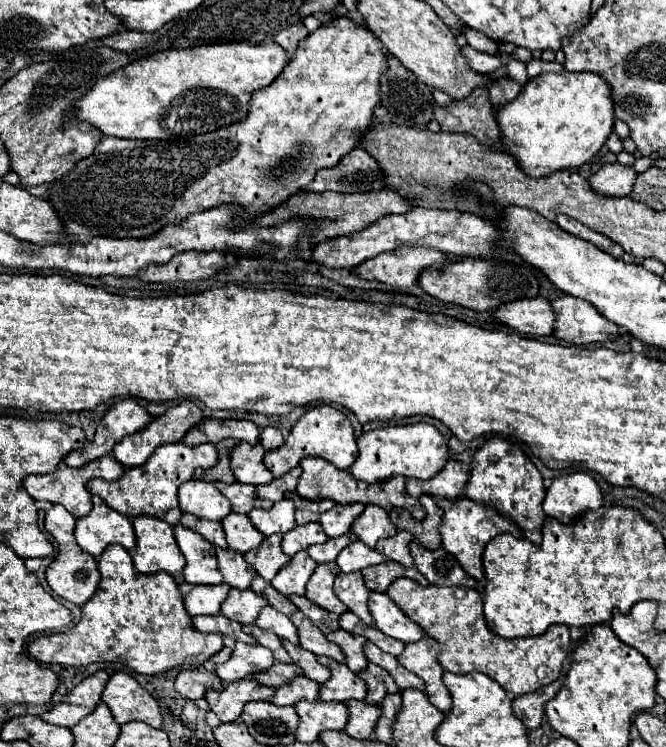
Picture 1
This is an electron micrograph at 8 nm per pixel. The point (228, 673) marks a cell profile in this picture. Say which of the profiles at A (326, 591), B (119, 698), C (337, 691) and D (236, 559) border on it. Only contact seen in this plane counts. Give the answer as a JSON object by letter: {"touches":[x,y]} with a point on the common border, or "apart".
{"A":"apart","B":"apart","C":"apart","D":"apart"}

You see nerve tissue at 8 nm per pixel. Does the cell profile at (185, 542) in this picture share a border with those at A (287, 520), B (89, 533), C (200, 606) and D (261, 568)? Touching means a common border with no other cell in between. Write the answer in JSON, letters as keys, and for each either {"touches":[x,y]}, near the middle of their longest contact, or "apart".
{"A":"apart","B":"apart","C":{"touches":[208,584]},"D":"apart"}

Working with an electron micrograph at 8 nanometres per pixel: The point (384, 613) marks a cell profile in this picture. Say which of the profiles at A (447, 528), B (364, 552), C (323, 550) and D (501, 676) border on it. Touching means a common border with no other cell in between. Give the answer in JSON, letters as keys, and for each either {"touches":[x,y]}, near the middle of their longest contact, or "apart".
{"A":"apart","B":"apart","C":"apart","D":{"touches":[404,614]}}

